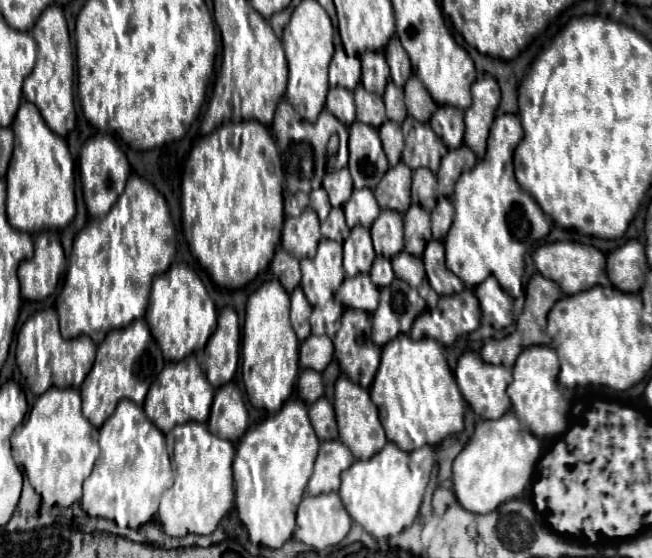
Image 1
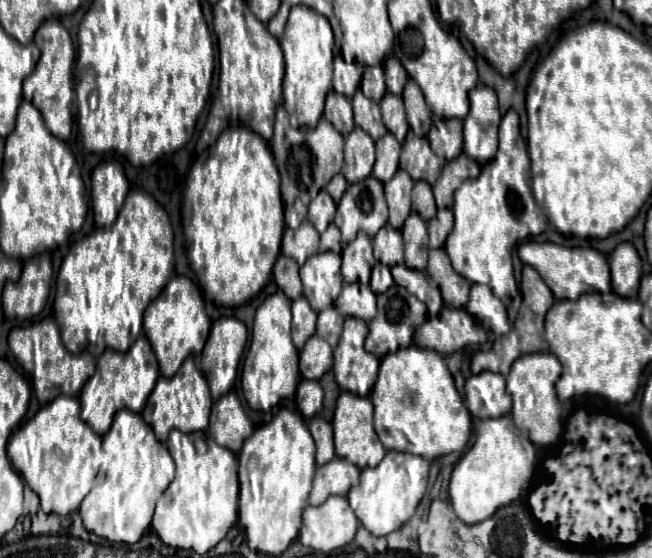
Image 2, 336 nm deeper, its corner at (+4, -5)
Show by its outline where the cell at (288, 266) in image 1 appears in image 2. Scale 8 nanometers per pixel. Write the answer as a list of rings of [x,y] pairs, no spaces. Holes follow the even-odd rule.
[[[279,255],[275,269],[273,269],[275,283],[283,289],[283,293],[293,301],[301,297],[301,279],[299,279],[299,265],[285,255]]]

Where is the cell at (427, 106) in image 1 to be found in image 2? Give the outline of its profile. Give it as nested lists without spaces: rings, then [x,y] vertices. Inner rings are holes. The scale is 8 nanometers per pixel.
[[[411,79],[405,85],[403,101],[405,101],[405,111],[407,111],[407,121],[411,131],[417,137],[425,137],[427,129],[431,127],[431,109],[427,107],[419,85],[415,85],[415,81]]]

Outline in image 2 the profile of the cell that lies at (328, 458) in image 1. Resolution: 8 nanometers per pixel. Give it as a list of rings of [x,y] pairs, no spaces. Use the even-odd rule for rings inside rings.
[[[333,457],[327,465],[319,465],[309,505],[321,505],[329,495],[347,495],[351,485],[359,483],[359,473],[359,467],[343,457]]]

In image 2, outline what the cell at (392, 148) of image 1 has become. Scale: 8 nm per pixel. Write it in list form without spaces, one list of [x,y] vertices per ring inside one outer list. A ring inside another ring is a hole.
[[[387,133],[377,141],[377,161],[375,161],[373,175],[379,181],[389,181],[395,175],[399,167],[399,151],[401,151],[401,145],[399,141],[395,141],[391,133]]]

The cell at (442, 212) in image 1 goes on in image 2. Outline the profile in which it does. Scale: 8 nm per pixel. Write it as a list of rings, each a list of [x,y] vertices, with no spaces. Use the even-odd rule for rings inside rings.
[[[439,209],[437,215],[427,223],[429,227],[429,247],[439,249],[445,245],[447,235],[453,229],[453,213],[451,209]]]

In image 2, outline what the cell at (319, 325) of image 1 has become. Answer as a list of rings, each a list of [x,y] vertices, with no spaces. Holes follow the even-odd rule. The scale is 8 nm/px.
[[[329,307],[325,309],[323,313],[317,313],[317,318],[319,315],[319,329],[317,329],[317,335],[327,339],[331,347],[337,345],[339,341],[339,335],[341,335],[341,315]]]

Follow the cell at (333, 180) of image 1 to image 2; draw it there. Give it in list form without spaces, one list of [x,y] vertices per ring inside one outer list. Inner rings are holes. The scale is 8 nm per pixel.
[[[335,175],[331,181],[329,181],[329,185],[325,187],[325,191],[333,197],[333,201],[335,203],[339,203],[341,201],[341,197],[343,197],[343,193],[345,193],[345,189],[347,189],[347,179],[343,177],[343,175]]]

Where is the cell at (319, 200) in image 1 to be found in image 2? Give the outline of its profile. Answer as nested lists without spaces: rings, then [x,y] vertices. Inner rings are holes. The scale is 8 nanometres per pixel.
[[[321,189],[319,195],[309,203],[307,219],[313,223],[313,227],[319,233],[323,233],[327,229],[327,225],[333,221],[333,217],[335,217],[335,203],[333,203],[331,195],[325,189]]]

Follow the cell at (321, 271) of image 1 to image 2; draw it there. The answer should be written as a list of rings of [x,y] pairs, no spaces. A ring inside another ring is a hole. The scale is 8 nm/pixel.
[[[331,251],[309,257],[301,267],[303,295],[317,313],[333,307],[333,301],[341,293],[343,277],[339,269],[341,269],[341,255]]]

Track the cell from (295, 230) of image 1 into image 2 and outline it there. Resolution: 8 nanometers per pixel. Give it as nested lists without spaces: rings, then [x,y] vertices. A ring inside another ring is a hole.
[[[305,219],[297,229],[295,229],[295,261],[299,265],[305,263],[311,255],[319,253],[319,233],[315,227]]]

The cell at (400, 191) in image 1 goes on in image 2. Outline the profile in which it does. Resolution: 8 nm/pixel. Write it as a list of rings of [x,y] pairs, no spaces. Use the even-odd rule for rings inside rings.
[[[399,169],[391,181],[385,181],[385,199],[389,205],[389,225],[393,229],[401,229],[405,219],[411,213],[411,189],[413,179],[409,173]]]

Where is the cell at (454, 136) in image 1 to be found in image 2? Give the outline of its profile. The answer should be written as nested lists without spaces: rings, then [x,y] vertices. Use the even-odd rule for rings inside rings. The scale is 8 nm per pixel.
[[[433,117],[433,125],[429,131],[431,149],[445,161],[455,159],[463,151],[463,121],[461,119],[439,119]]]

